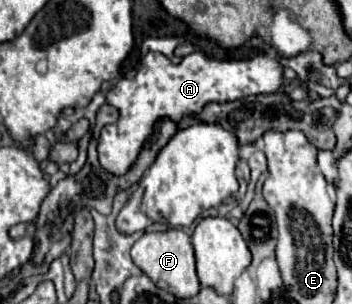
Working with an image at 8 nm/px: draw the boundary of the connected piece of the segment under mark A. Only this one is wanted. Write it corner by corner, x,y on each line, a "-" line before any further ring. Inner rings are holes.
149,53
143,59
143,65
135,73
135,77
121,79
107,93
107,103
113,105
113,107
117,107
119,121
113,123
113,125
103,127
101,139
99,139
99,147
97,147
99,149
99,161
113,175
125,175
131,169
131,165
135,163
135,159
137,159
137,155
141,151
141,145
151,135
153,125
155,125
157,119
169,117
173,121
181,121
183,117
191,117
191,115
199,113
211,101
215,101
215,103
227,103
227,101
243,99
247,95
273,93
273,91
279,89
281,83
283,83
281,65
277,63
277,59
271,59
271,57
265,57
265,55
257,55
257,57
249,59
249,61
219,61
219,59
209,59
203,53
191,53
191,55
183,57
179,65
173,65
165,55
161,55
161,53

